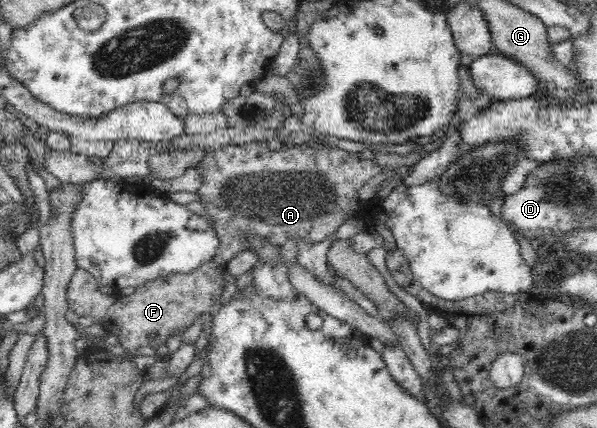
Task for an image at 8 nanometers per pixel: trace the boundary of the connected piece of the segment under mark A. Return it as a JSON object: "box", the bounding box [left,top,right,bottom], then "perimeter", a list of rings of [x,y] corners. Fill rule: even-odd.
{"box":[197,141,381,263],"perimeter":[[[267,141],[209,149],[198,169],[202,177],[202,187],[197,191],[199,202],[214,220],[219,237],[215,257],[226,263],[242,250],[249,250],[247,237],[261,237],[269,241],[271,236],[273,245],[283,245],[289,238],[296,237],[311,243],[324,241],[355,213],[362,201],[359,197],[361,186],[381,172],[378,163],[361,158],[358,152],[348,152],[336,146],[331,149],[323,148],[319,143],[311,146],[301,143],[292,147],[283,144],[280,151],[271,151]]]}

